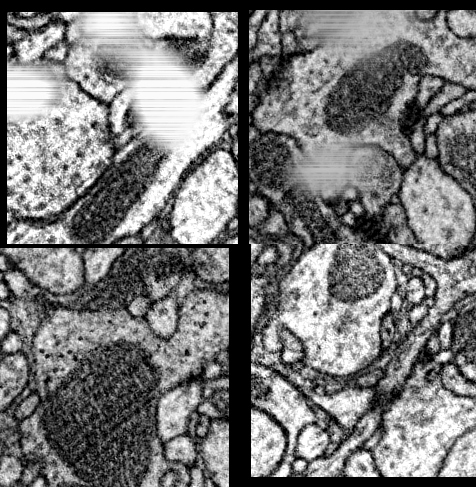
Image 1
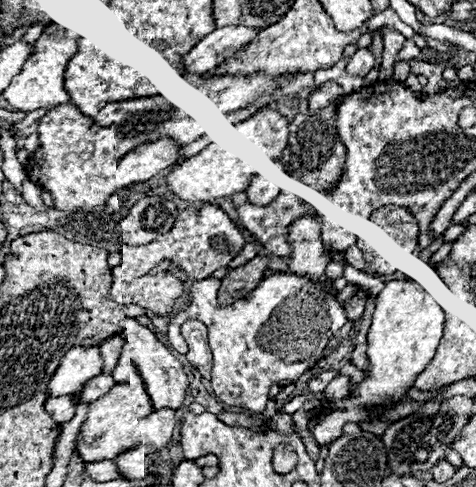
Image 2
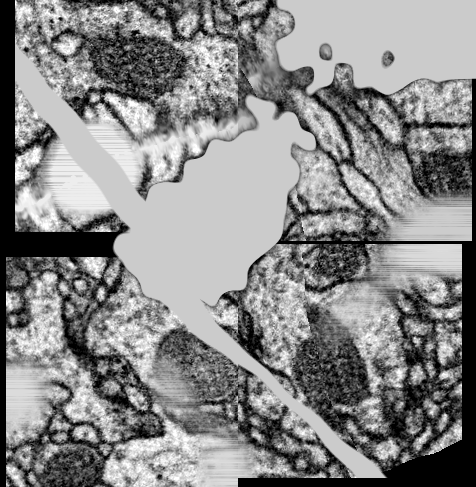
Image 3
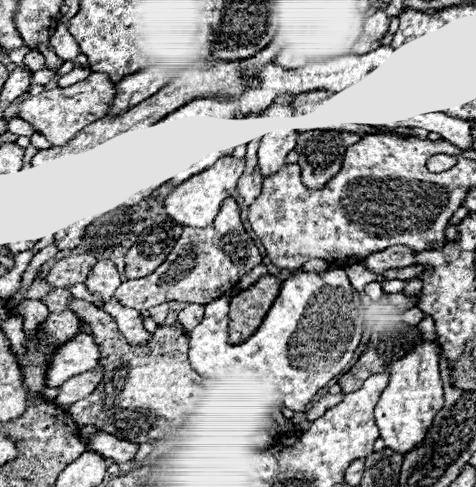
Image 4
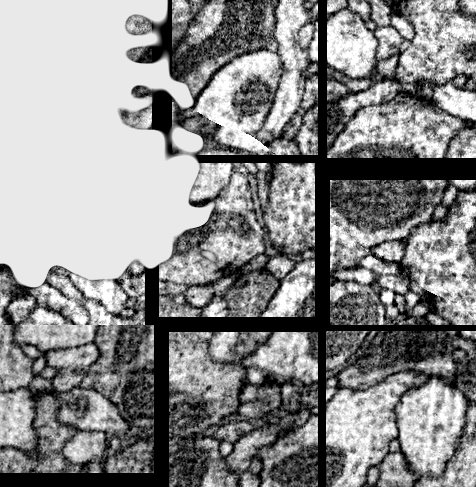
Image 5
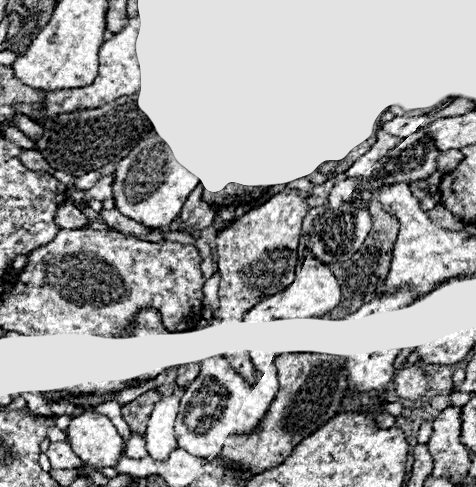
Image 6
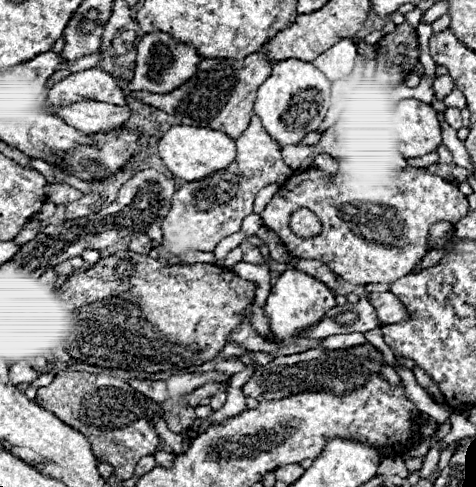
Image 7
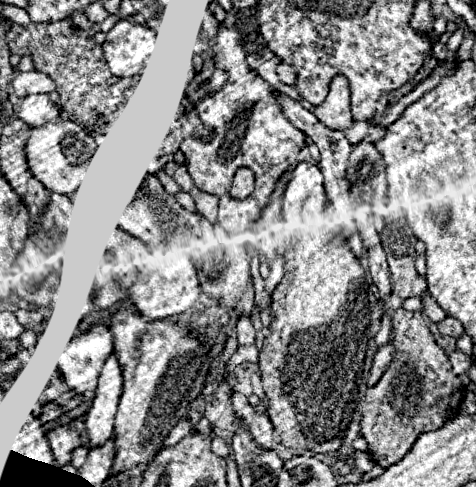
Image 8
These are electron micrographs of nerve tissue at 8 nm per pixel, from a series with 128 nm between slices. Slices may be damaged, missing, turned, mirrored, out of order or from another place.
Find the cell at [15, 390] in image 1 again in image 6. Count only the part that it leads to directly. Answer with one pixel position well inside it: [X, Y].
[449, 346]

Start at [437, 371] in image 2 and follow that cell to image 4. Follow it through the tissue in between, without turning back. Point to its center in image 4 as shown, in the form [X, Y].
[469, 280]

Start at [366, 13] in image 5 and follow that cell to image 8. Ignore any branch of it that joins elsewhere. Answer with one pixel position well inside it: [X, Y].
[95, 13]

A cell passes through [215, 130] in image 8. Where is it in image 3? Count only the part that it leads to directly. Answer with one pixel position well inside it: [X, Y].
[338, 343]

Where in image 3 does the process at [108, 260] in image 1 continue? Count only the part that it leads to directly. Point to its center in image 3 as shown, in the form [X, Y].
[319, 121]

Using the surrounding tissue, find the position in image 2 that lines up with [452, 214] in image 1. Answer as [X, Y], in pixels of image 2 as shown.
[418, 327]

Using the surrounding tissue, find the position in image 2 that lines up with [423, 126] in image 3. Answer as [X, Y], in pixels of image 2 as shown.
[205, 25]

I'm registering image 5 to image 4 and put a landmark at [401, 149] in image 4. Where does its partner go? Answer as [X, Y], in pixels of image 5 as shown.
[390, 114]

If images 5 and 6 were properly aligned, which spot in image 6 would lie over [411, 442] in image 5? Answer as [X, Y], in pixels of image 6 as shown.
[90, 37]

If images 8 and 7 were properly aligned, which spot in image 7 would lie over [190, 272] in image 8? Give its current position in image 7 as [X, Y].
[207, 168]

